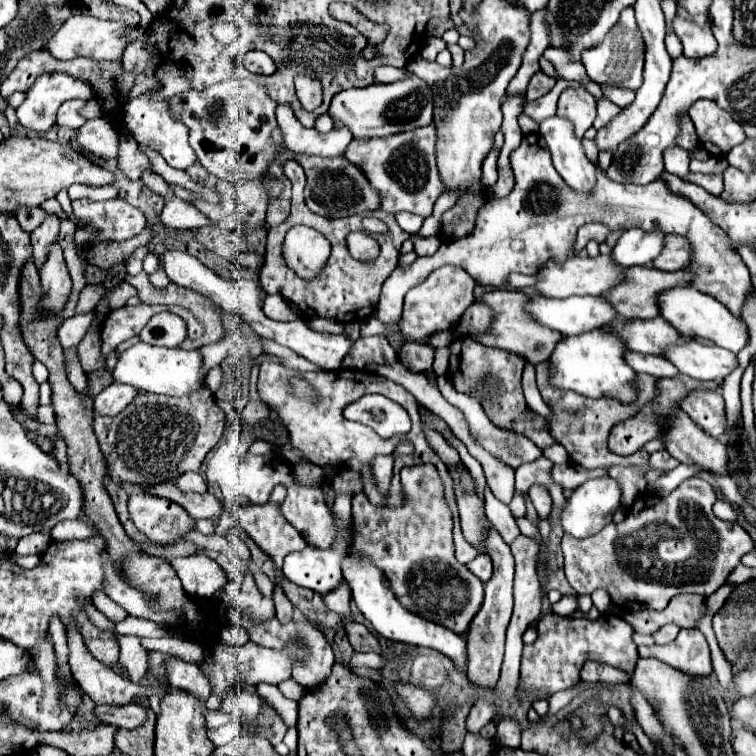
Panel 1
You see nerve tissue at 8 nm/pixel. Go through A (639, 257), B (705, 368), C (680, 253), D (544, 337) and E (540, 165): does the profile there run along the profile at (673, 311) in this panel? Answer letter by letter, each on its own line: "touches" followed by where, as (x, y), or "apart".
A: apart
B: touches (723, 347)
C: apart
D: apart
E: touches (715, 299)

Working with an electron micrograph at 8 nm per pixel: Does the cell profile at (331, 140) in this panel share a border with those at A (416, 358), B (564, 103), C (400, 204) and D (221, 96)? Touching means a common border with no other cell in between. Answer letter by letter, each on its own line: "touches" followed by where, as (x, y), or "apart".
A: apart
B: apart
C: touches (347, 146)
D: touches (275, 116)

